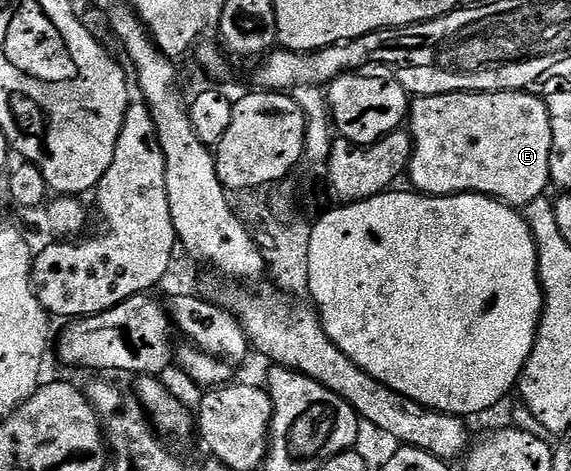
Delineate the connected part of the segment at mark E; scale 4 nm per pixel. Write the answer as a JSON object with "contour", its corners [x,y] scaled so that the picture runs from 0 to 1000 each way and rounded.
{"contour":[[[863,191],[860,195],[807,195],[804,200],[769,200],[767,204],[730,206],[718,225],[718,282],[725,304],[722,346],[711,369],[730,406],[751,416],[776,416],[781,412],[849,412],[853,420],[865,420],[884,429],[898,442],[923,442],[937,420],[954,418],[967,376],[963,374],[963,323],[967,321],[967,274],[963,272],[963,238],[958,214],[944,200],[916,200],[911,191]]]}

